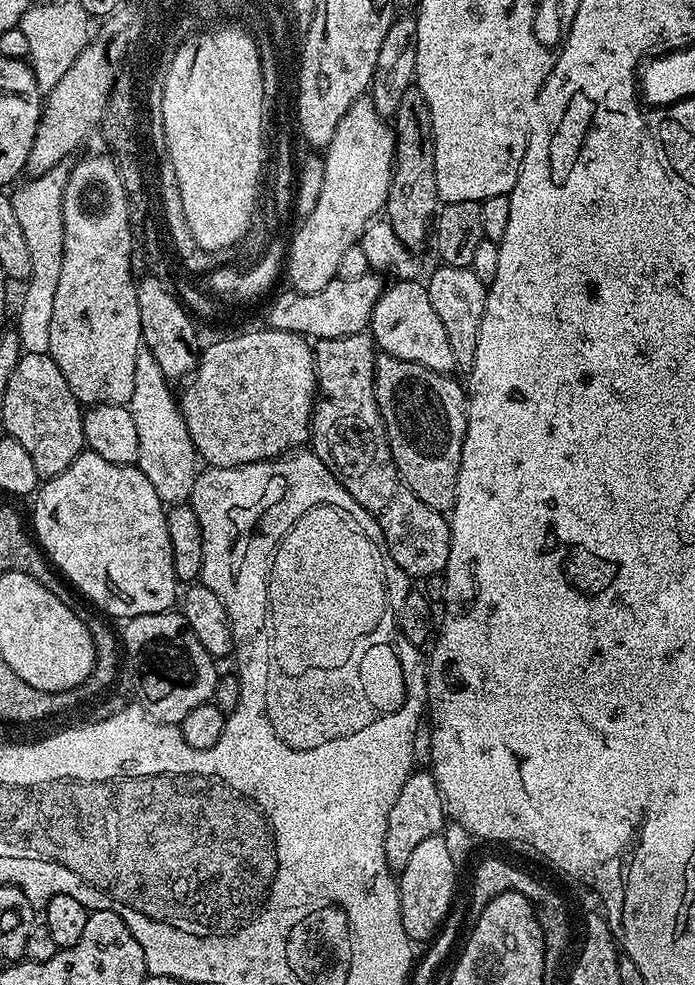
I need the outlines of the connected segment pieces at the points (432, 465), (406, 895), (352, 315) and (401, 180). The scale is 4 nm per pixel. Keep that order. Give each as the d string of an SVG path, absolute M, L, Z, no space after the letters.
M383 354L376 357L376 401L380 407L380 416L384 419L384 429L396 468L404 479L404 485L418 499L445 514L451 513L456 504L456 483L468 425L465 385L452 379L456 378L426 366L418 366L418 362L402 362Z
M443 835L426 838L410 854L410 862L399 873L400 917L408 939L413 942L431 941L440 932L444 921L449 916L453 905L456 887L456 860L452 857L452 848L444 841Z
M369 274L362 278L350 278L341 280L335 278L330 281L322 290L317 293L300 293L295 290L287 290L281 296L276 296L268 304L267 327L277 328L283 332L293 332L305 338L311 338L313 341L325 340L326 338L342 338L350 334L358 334L365 331L372 323L372 311L379 302L380 297L386 287L385 281L380 281L381 277L376 274Z
M415 84L407 87L402 94L394 117L393 132L396 133L396 150L384 214L405 247L416 250L427 234L429 237L440 195L434 170L434 134L430 106L426 106L422 92Z

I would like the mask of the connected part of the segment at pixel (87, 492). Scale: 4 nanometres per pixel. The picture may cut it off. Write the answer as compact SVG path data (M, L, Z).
M85 450L80 453L78 458L74 458L74 462L66 470L62 470L62 474L47 477L39 485L38 491L35 493L34 501L36 505L32 508L32 524L35 539L38 541L39 547L46 553L47 559L66 577L67 583L81 596L89 596L94 603L100 608L105 608L112 616L124 616L123 618L131 618L133 616L141 616L142 614L158 614L159 612L169 611L173 607L172 604L178 600L178 581L174 574L174 558L170 550L170 534L166 534L166 518L168 513L166 505L158 498L158 490L154 490L154 486L150 486L150 478L146 478L146 474L142 474L142 470L131 464L115 464L105 460L98 453Z

